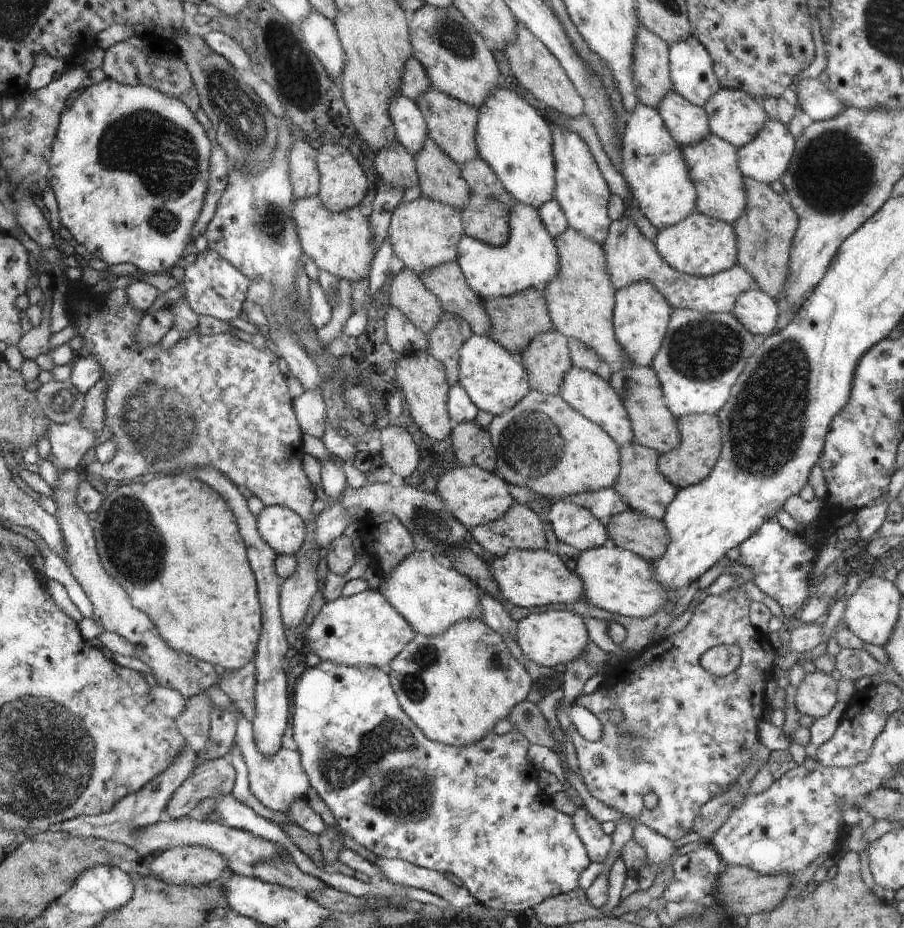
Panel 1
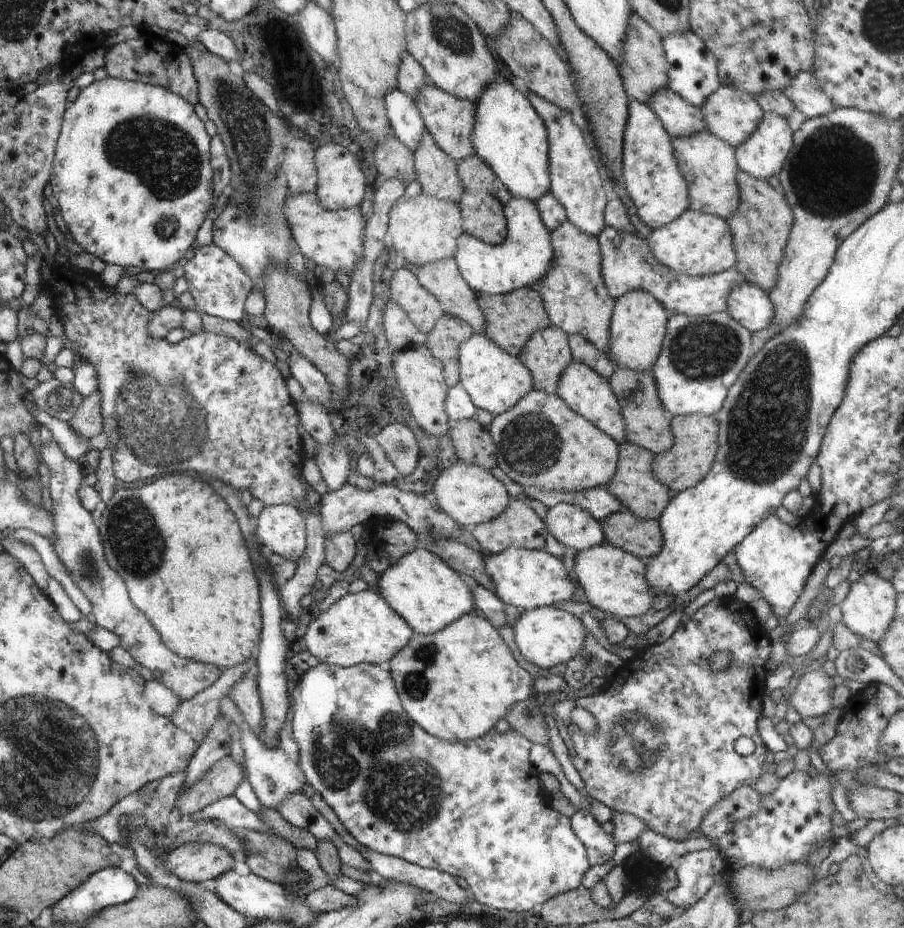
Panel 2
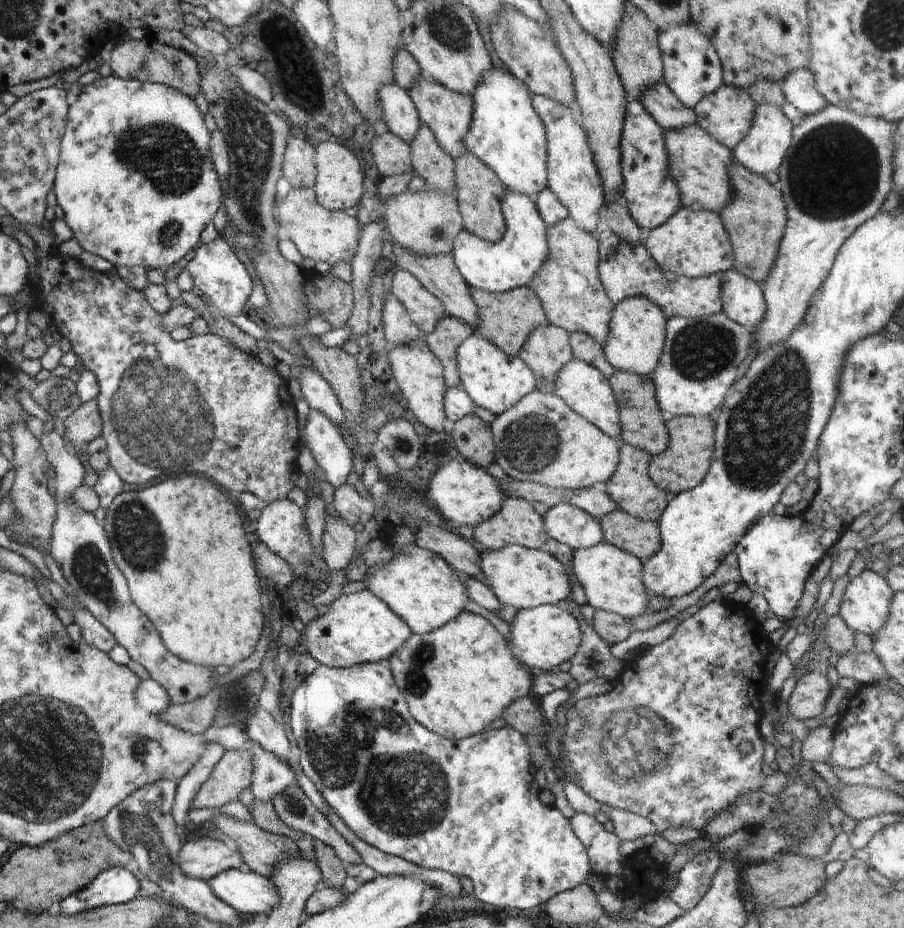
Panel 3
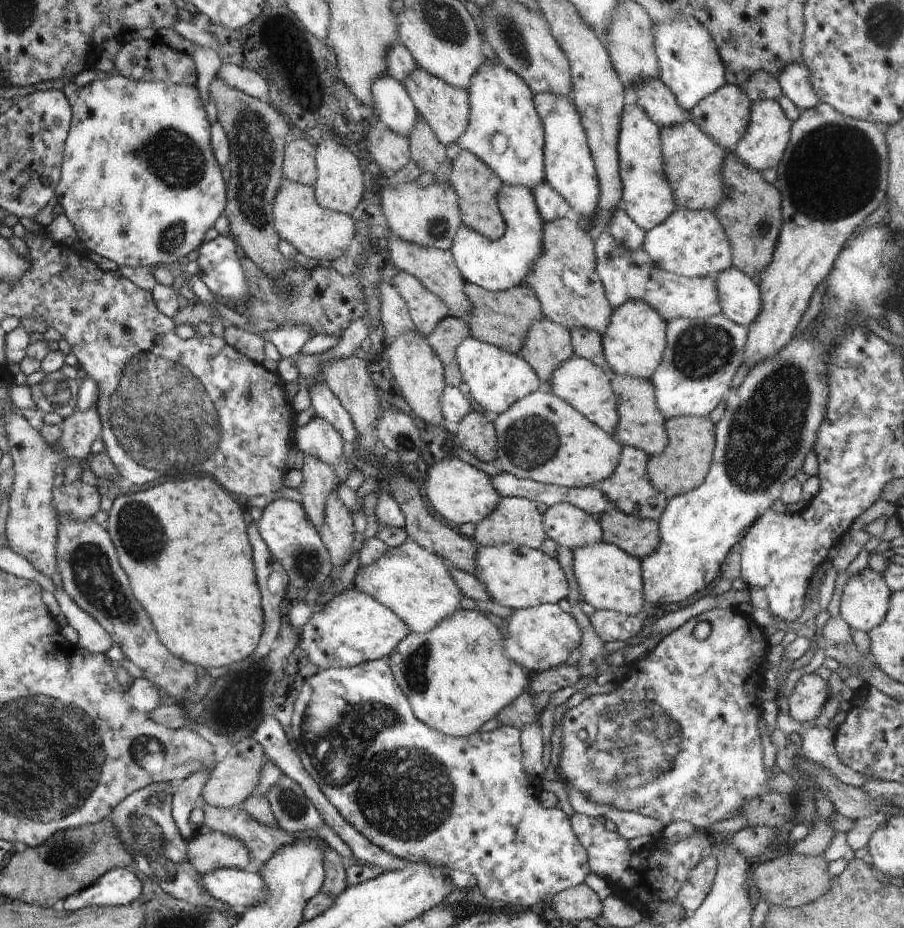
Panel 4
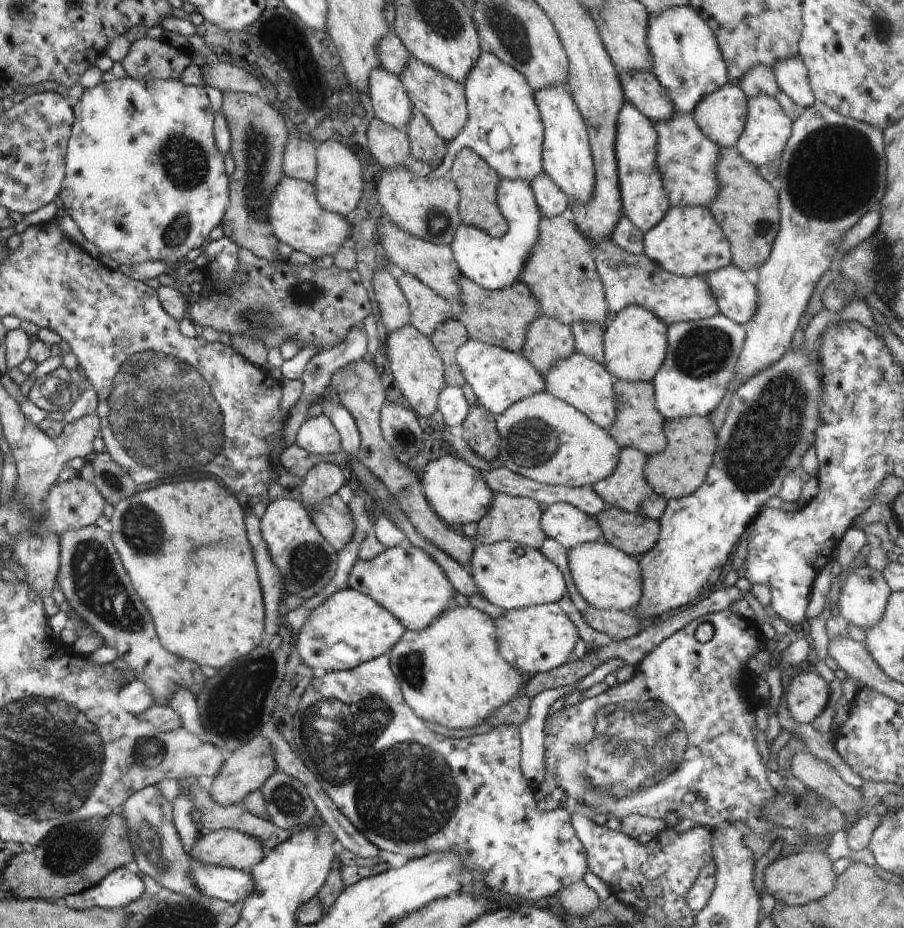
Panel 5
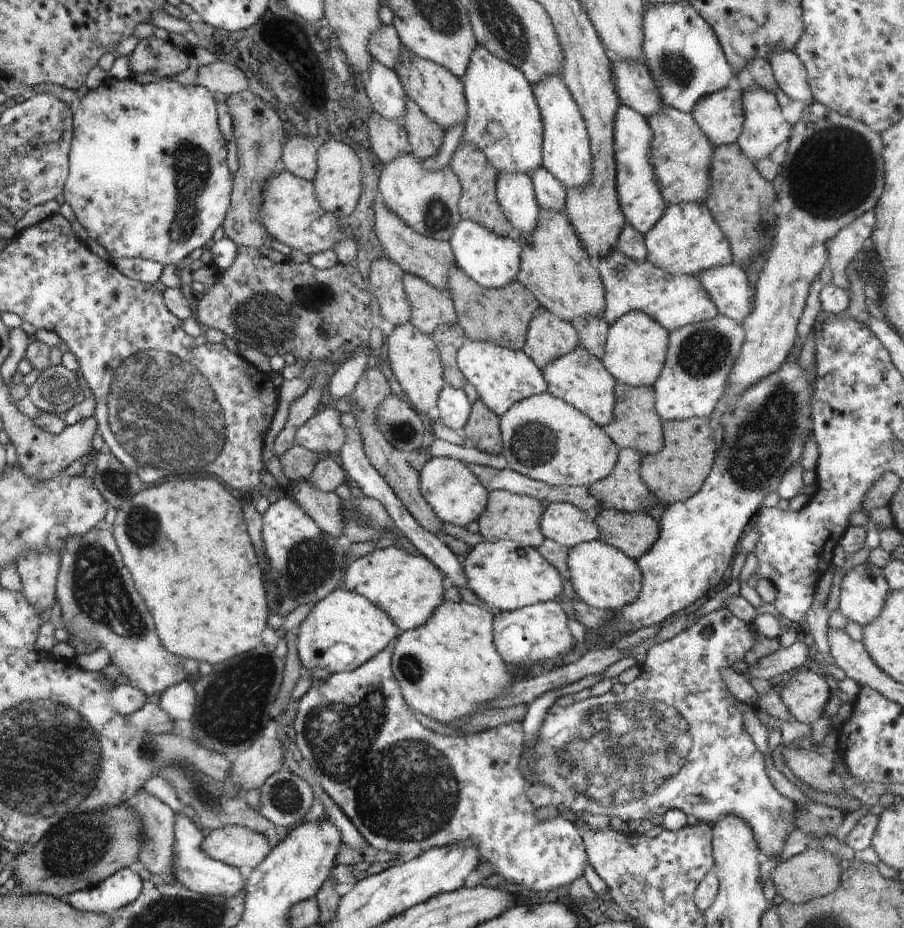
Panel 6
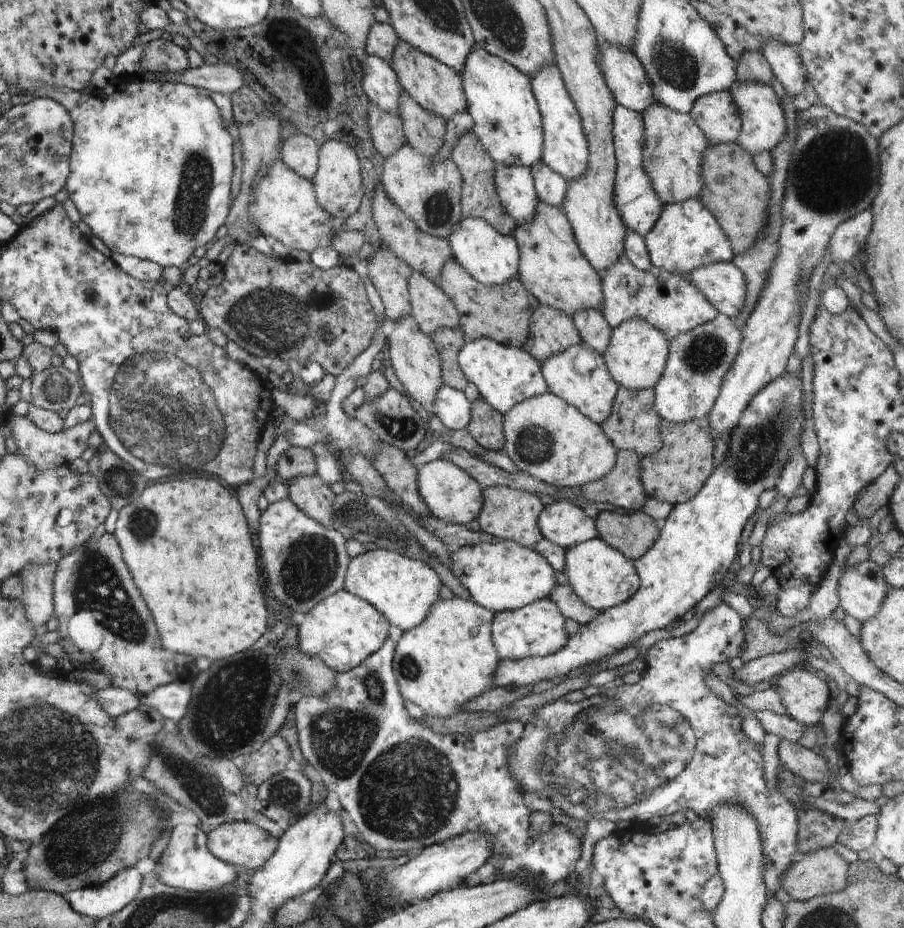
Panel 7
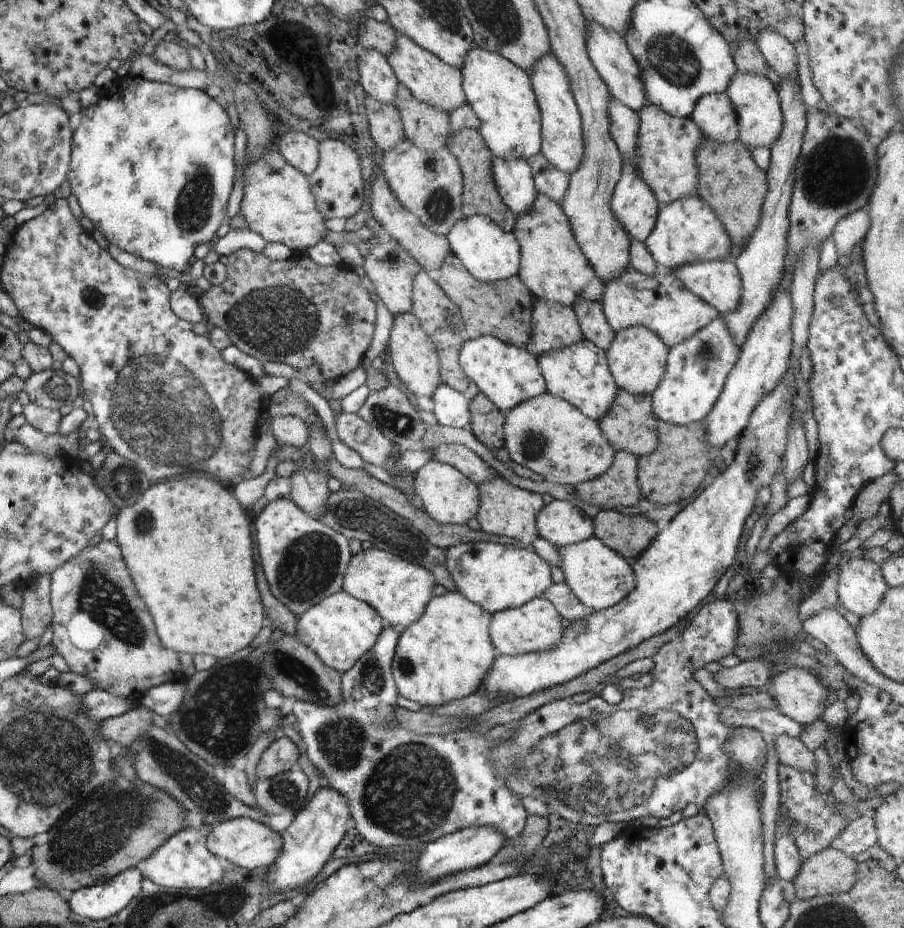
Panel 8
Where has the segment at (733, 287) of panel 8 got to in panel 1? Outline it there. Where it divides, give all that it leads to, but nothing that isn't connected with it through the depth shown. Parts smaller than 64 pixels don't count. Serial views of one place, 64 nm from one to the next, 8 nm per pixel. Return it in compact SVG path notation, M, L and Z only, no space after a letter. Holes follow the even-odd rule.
M757 286L743 293L731 313L743 328L753 336L769 336L778 324L778 300L773 299Z

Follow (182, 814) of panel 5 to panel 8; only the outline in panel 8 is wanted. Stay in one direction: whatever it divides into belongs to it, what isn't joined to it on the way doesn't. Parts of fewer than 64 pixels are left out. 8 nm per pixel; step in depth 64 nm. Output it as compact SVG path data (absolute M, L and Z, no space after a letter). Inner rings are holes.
M188 827L170 837L158 848L144 865L146 878L162 886L174 888L196 888L202 890L212 882L220 882L226 874L225 864L211 853L206 845L207 837L202 836L199 828Z

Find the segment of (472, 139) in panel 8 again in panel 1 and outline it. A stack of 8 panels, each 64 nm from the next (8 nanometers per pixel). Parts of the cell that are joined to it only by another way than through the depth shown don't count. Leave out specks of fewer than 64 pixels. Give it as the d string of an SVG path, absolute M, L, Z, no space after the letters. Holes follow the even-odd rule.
M480 157L460 168L462 177L471 189L469 206L462 211L461 216L465 236L479 239L482 243L492 247L505 246L511 230L509 213L517 204L516 200L504 189L494 170Z

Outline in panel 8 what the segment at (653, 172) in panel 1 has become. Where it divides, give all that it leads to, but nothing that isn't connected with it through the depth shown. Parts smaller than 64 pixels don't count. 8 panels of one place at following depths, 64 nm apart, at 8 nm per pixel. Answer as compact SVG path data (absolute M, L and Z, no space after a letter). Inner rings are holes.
M610 98L610 106L608 106L608 118L610 118L610 136L616 143L616 146L620 152L622 160L622 176L616 183L614 189L611 207L612 214L618 218L618 222L622 224L622 228L626 230L631 239L638 240L645 244L646 238L650 236L654 225L656 224L656 217L658 216L660 204L656 200L651 188L636 172L636 166L632 162L634 158L634 150L638 146L638 130L640 130L640 117L637 111L633 111L625 104L622 104L620 100L616 98Z

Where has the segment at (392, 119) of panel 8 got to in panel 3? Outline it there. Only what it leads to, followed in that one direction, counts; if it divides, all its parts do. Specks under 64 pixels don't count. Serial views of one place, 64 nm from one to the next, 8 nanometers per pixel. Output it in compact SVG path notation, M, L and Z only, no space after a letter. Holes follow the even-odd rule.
M377 123L377 131L372 138L371 152L382 177L398 176L413 170L411 145L392 134L384 123Z

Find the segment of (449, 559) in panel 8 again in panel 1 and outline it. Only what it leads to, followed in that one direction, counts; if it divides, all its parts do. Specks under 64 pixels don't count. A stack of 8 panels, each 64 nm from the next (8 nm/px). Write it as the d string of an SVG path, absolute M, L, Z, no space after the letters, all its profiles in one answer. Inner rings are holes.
M548 549L540 551L512 550L505 556L492 558L488 563L504 600L522 608L550 604L574 604L585 595L585 585L575 570L570 571L557 554Z

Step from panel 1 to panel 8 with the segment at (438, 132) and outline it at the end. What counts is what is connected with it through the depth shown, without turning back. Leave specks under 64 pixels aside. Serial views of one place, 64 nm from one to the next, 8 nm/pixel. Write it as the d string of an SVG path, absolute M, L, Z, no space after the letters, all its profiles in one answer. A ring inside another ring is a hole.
M396 32L394 48L388 54L387 61L399 80L399 84L406 86L416 100L420 100L424 104L440 106L447 113L466 102L463 91L463 76L460 69L442 62L438 56L432 54L430 50L418 46L408 36L404 36L402 32Z

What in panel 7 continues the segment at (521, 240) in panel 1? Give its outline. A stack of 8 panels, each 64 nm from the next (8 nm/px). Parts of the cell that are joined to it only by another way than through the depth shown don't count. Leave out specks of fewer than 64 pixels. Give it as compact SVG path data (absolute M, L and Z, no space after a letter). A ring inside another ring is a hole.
M496 164L495 167L495 185L502 206L516 224L530 222L535 218L539 202L530 168L502 164ZM480 218L461 219L448 236L453 259L482 285L498 286L516 277L519 271L520 249L512 235L496 232Z

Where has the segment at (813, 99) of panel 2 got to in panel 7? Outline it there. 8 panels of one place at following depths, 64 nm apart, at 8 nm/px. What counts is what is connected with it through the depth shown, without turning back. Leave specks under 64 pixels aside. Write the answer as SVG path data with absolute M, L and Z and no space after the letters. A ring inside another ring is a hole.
M766 40L761 53L770 64L774 76L782 84L786 94L792 98L804 95L806 71L796 47L780 44L776 40Z

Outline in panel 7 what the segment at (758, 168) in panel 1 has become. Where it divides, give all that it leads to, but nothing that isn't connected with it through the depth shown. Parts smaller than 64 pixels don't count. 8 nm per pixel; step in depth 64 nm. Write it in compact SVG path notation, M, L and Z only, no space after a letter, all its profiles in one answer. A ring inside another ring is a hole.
M735 82L730 94L740 109L742 126L737 142L751 155L760 152L771 152L784 140L786 136L786 117L784 116L783 105L772 86L762 82Z

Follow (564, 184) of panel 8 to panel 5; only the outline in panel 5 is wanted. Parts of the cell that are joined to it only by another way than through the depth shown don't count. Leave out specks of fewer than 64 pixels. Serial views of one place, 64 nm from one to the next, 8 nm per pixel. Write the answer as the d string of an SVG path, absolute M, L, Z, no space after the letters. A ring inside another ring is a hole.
M542 172L530 184L536 204L543 216L567 215L569 200L565 192L550 180L548 174Z

